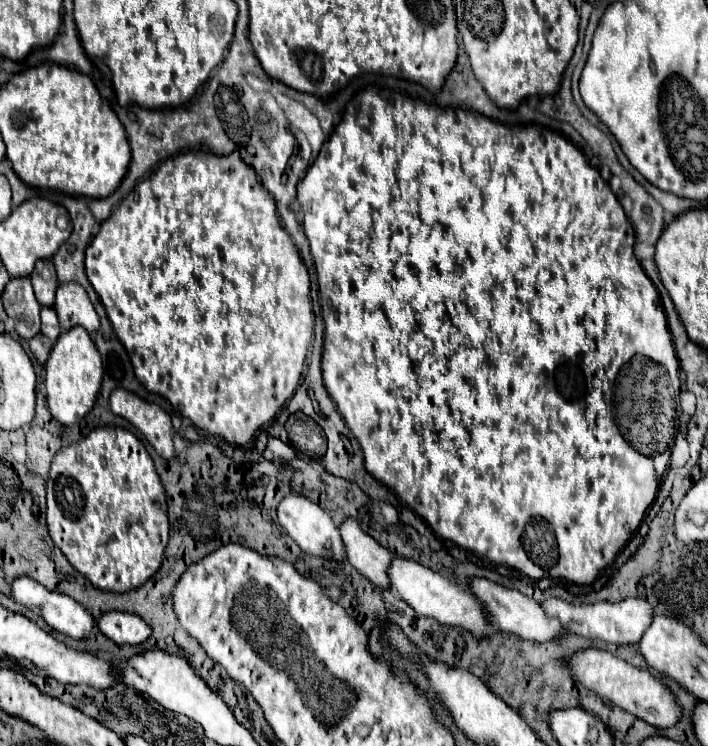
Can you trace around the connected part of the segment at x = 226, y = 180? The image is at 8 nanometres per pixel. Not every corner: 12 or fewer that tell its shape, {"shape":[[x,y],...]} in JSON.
{"shape":[[182,152],[86,276],[140,384],[252,450],[310,276],[252,166]]}

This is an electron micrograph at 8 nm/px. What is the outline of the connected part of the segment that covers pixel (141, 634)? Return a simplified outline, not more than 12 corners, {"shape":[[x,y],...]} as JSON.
{"shape":[[108,612],[100,632],[116,644],[142,644],[152,628],[136,614]]}

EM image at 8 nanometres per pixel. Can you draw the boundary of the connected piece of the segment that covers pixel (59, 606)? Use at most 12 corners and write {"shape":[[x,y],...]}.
{"shape":[[28,576],[12,582],[12,598],[50,628],[86,640],[94,618],[66,594]]}

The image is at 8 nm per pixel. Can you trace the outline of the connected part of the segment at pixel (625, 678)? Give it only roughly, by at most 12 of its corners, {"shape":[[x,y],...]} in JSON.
{"shape":[[590,648],[564,666],[584,688],[662,730],[682,718],[650,670]]}

